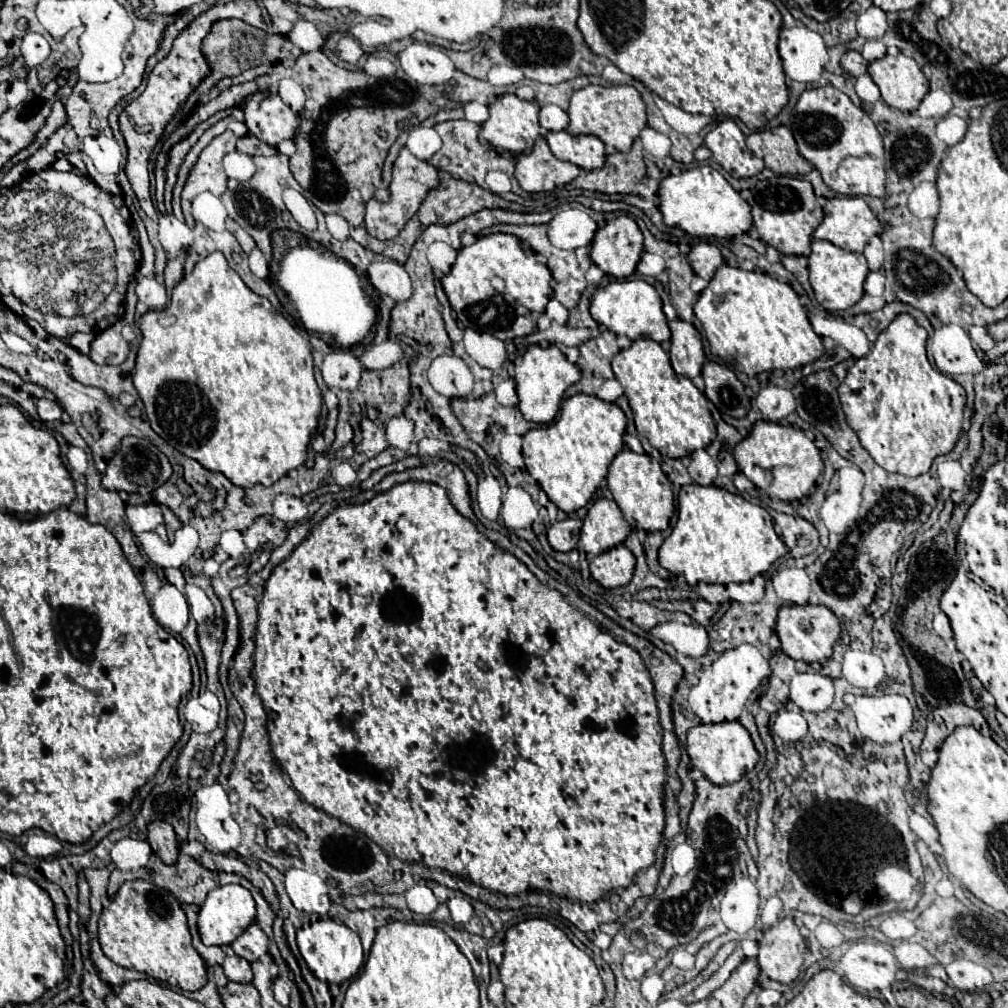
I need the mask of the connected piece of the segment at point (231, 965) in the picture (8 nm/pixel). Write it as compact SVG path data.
M233 955L233 957L227 957L223 961L223 969L225 969L225 975L229 981L235 981L235 983L249 983L253 979L253 973L251 973L251 967L245 959Z

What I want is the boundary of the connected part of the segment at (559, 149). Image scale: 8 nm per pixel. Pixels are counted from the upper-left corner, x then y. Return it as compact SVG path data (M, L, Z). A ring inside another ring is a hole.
M549 131L545 135L553 155L581 169L601 169L605 163L605 145L595 135L569 135L567 131Z

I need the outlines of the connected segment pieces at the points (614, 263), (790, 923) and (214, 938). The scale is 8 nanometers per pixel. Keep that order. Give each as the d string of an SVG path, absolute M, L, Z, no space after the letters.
M625 215L605 223L593 239L591 259L605 273L615 279L627 279L643 253L643 235L637 223Z
M785 917L781 919L777 925L765 929L763 933L763 941L759 943L759 965L761 965L761 971L771 977L773 981L779 981L779 983L793 983L801 971L801 965L803 965L803 955L805 955L805 939L803 935L799 933L799 927L795 925L795 921L791 917Z
M221 885L209 891L199 911L199 935L205 945L231 945L255 921L255 901L241 885Z

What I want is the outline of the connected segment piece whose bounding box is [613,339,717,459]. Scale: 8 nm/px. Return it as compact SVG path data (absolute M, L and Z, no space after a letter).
M637 339L629 349L619 351L613 359L613 373L625 389L629 405L633 409L637 433L663 455L681 459L697 449L705 449L715 437L717 429L707 407L707 397L683 375L677 375L671 367L669 353L651 339Z

